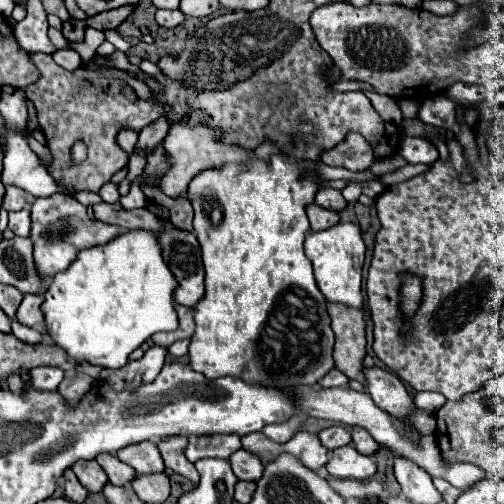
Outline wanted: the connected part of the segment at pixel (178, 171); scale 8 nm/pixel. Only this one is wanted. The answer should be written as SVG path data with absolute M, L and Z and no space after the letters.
M173 124L169 134L165 136L163 140L165 144L165 150L169 152L171 156L171 168L169 172L161 178L161 190L171 196L171 198L179 198L181 194L187 192L187 186L189 182L203 170L209 170L209 168L219 168L223 164L245 164L247 160L251 160L251 154L249 150L245 150L243 146L239 144L227 144L221 140L221 130L219 128L203 128L203 126L197 126L197 128L189 128L187 124Z

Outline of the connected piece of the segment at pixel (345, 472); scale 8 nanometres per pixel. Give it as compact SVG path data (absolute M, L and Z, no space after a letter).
M351 444L349 446L341 446L335 448L333 454L329 456L327 462L327 470L331 476L335 478L369 478L377 472L375 460L371 456L363 456L359 454Z

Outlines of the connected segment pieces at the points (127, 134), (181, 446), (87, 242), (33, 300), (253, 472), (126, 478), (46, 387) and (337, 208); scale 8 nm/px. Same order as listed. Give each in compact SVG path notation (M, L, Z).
M123 128L119 134L117 134L117 144L119 144L119 148L121 150L125 150L129 156L133 154L133 148L135 148L135 144L137 144L137 138L139 138L139 134L133 130L129 130L129 128Z
M173 436L173 438L163 438L157 444L165 466L171 468L173 472L189 478L193 484L199 482L199 472L195 470L195 466L185 458L185 448L187 448L187 436Z
M53 194L47 198L37 198L31 208L31 242L33 242L33 260L39 276L49 278L57 272L65 272L85 248L107 244L121 234L121 228L105 224L101 220L89 218L87 208L79 204L73 196Z
M23 294L23 302L17 310L19 322L23 322L25 326L31 326L31 328L41 328L43 326L43 314L39 310L41 302L43 302L41 294Z
M243 448L233 452L229 462L231 462L231 468L239 480L259 480L259 476L263 474L261 460L257 456L251 456Z
M99 454L97 458L97 464L107 472L109 476L109 482L115 484L115 486L127 486L135 480L135 470L129 466L129 464L123 464L117 460L117 456L113 454Z
M33 368L31 370L31 386L39 392L57 392L63 380L63 372L59 368Z
M333 188L319 190L317 196L315 196L315 204L321 206L321 208L327 208L327 210L333 210L333 212L341 212L347 206L347 202L341 196L341 192L339 190L333 190Z

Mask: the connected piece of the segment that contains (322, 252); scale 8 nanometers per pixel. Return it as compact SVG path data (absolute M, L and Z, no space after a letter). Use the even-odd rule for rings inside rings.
M347 222L321 232L311 232L305 240L305 256L311 260L317 286L329 302L345 304L349 308L361 310L363 306L361 272L363 272L363 260L365 260L365 244L363 244L359 226Z

